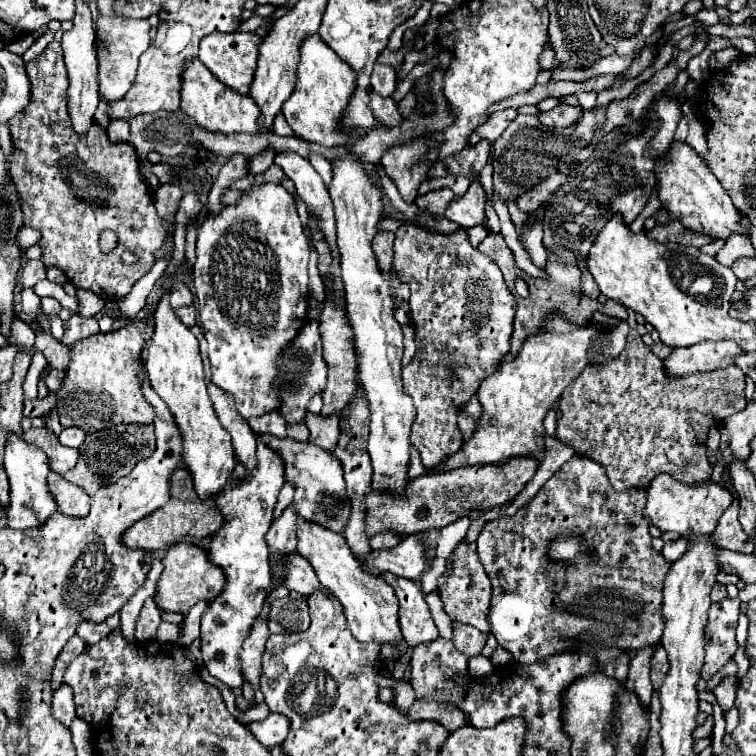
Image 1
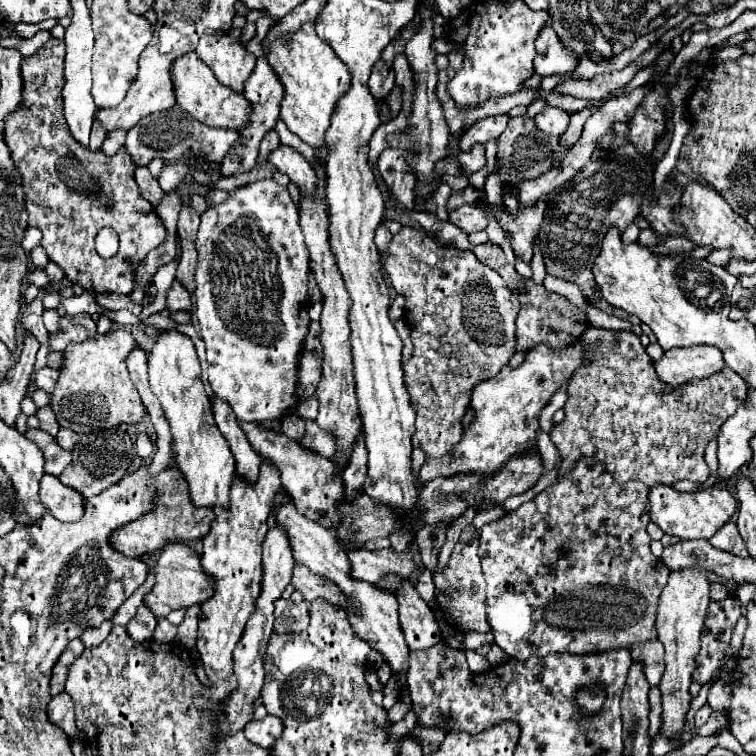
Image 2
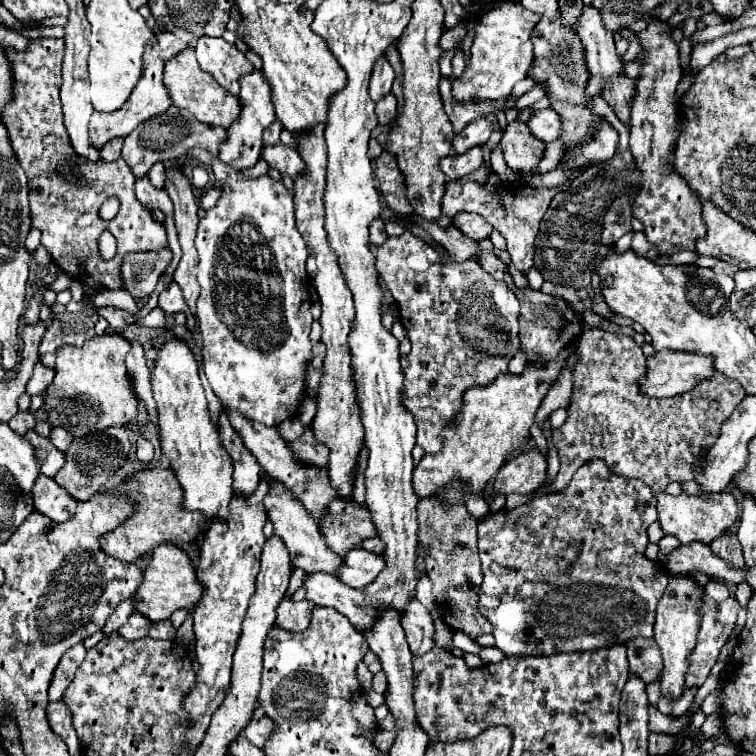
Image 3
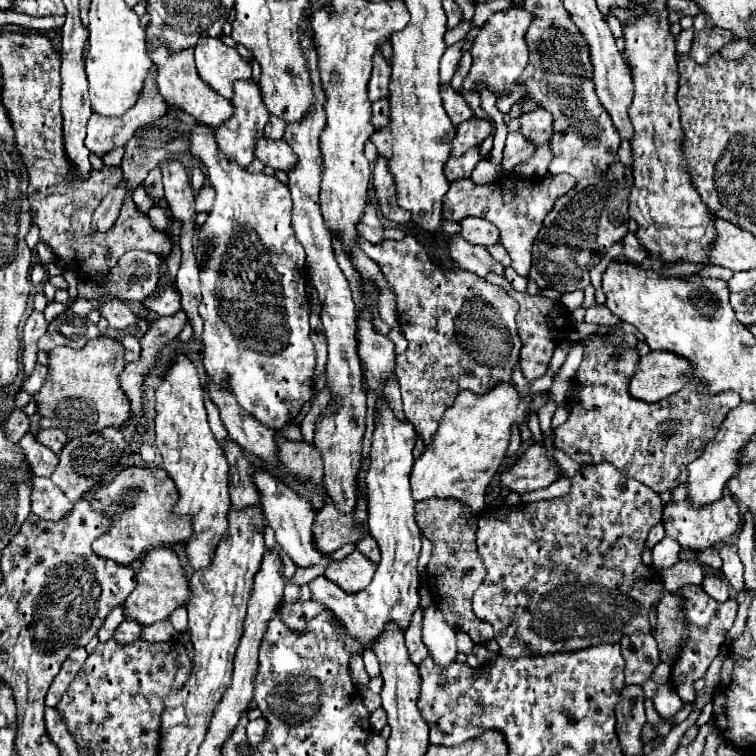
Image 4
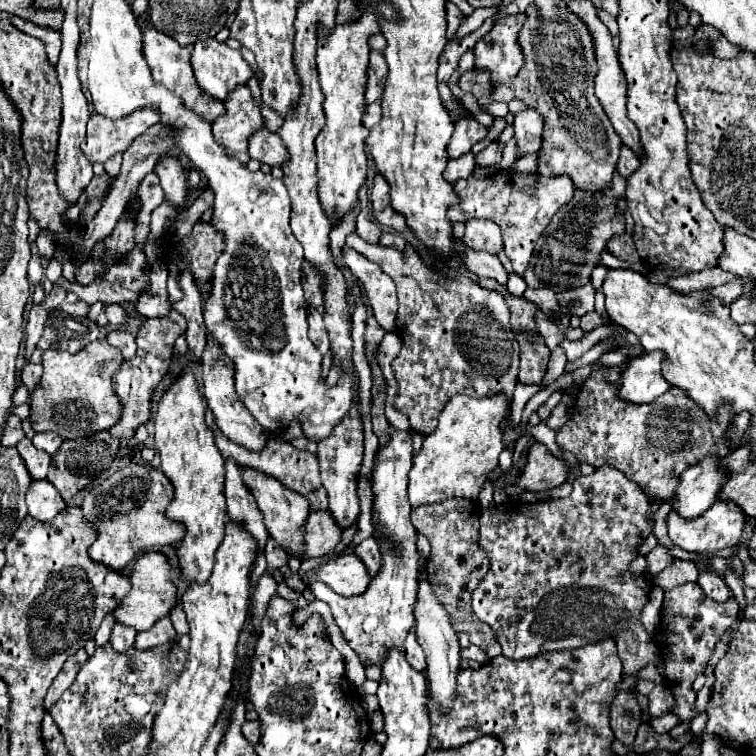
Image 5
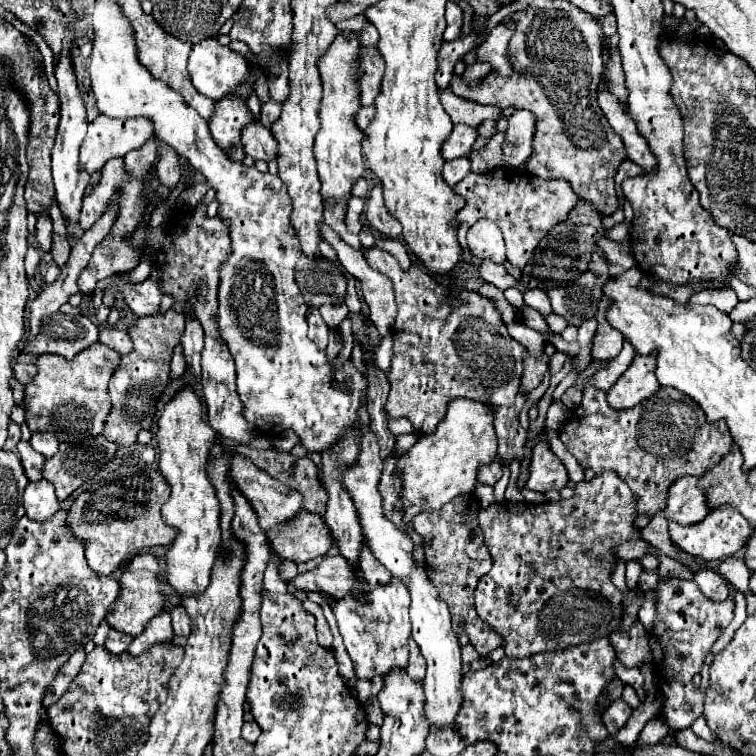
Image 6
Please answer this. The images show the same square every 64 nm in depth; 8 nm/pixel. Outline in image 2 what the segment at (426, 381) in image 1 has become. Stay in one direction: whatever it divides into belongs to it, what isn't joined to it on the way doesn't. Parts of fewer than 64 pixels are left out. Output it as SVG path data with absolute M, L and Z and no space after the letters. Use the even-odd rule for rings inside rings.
M404 226L398 234L394 234L388 248L388 256L382 262L382 266L388 272L392 288L406 296L404 320L412 328L414 352L412 358L404 362L404 384L410 394L412 408L416 410L416 432L412 436L412 446L424 450L428 458L442 458L450 454L460 442L460 418L468 410L472 388L480 380L496 376L514 354L514 320L520 310L520 302L516 294L506 288L500 274L496 274L490 266L480 262L474 254L440 244L426 232L410 226ZM480 334L494 336L498 344L480 342Z

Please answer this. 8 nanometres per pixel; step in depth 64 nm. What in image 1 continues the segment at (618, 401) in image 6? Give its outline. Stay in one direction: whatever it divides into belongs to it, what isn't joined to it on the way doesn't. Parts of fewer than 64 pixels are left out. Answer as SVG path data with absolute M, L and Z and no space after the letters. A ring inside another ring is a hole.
M700 342L688 348L674 348L664 364L670 376L686 376L726 368L738 354L740 346L736 342Z

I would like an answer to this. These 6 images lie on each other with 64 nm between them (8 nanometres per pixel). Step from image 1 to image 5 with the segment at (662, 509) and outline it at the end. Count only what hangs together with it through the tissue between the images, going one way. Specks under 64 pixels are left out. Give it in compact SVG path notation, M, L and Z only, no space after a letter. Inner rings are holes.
M716 500L716 504L712 504L702 516L698 516L694 520L686 520L678 512L670 510L666 524L668 524L668 536L676 546L680 546L688 552L714 556L714 554L720 554L722 550L732 548L740 542L744 516L742 516L742 510L732 500Z

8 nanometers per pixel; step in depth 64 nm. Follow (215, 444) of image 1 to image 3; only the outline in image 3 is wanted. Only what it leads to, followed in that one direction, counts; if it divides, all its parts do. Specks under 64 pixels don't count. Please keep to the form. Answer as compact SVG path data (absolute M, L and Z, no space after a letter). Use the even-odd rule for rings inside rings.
M170 338L160 346L152 368L152 392L160 412L162 452L184 488L182 506L186 510L202 510L206 518L228 516L234 464L220 442L216 424L210 420L204 388L198 378L198 362L186 342Z

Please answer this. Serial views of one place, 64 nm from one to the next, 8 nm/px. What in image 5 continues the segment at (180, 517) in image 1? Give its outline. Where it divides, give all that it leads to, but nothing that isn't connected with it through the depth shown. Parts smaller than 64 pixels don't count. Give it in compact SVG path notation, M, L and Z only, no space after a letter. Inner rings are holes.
M144 464L126 466L108 476L102 484L84 490L82 508L90 520L98 524L98 538L90 546L92 560L122 570L126 564L138 558L142 550L162 544L178 544L186 536L186 530L184 524L178 524L166 516L166 508L172 500L172 482L160 468Z

